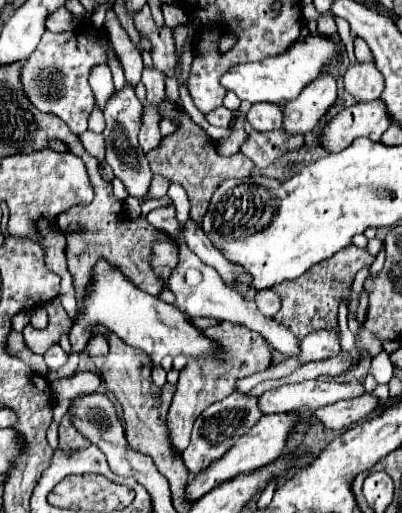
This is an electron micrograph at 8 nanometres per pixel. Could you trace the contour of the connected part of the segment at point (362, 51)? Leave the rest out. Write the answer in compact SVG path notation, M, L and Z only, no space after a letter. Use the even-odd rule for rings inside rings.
M355 38L355 58L359 62L373 62L373 54L371 54L369 46L365 44L365 40L361 40L361 38Z

